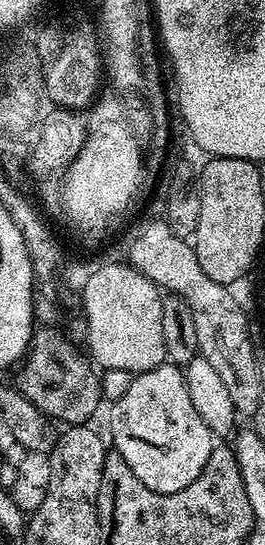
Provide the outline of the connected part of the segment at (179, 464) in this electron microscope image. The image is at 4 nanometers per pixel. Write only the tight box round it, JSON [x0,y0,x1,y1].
[107,362,214,493]

